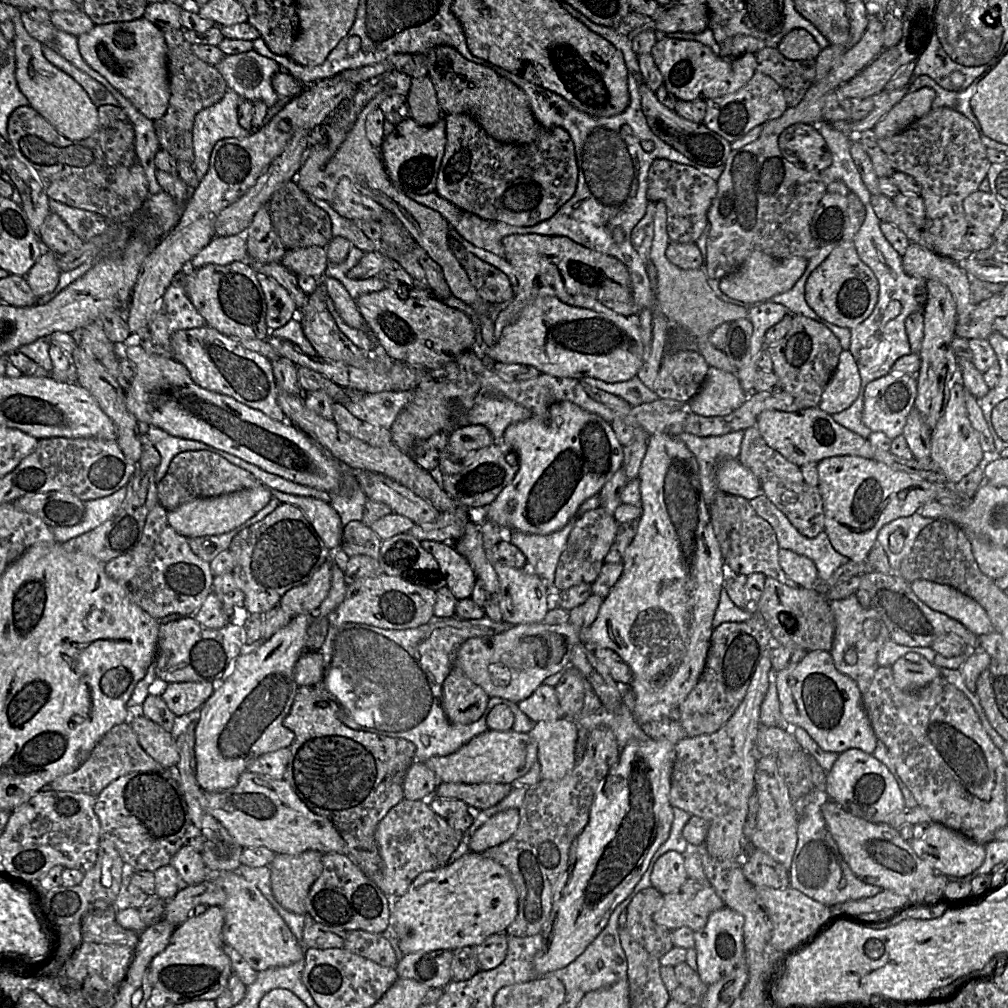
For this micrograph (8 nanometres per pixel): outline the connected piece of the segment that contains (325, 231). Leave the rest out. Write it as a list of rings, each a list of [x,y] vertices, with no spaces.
[[[295,181],[285,182],[274,192],[268,210],[273,228],[286,250],[313,246],[325,248],[334,237],[328,213],[317,206]]]

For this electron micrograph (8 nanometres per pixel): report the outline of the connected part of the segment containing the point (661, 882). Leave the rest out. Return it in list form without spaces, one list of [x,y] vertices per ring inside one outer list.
[[[669,851],[660,856],[650,875],[652,887],[663,895],[676,892],[687,878],[684,856],[676,851]]]

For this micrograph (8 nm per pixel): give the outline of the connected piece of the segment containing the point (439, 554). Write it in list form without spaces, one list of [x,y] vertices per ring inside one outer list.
[[[430,540],[420,541],[420,544],[438,562],[446,586],[455,598],[460,600],[471,597],[477,577],[467,559],[456,550],[454,545]]]

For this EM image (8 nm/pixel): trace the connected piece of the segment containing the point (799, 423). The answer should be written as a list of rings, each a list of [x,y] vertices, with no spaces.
[[[818,407],[803,408],[795,412],[765,410],[758,415],[755,425],[772,449],[799,467],[809,462],[818,463],[828,457],[851,455],[882,462],[894,470],[903,471],[930,482],[948,483],[941,468],[931,458],[904,459],[890,451],[879,449],[868,439],[837,423],[830,414]]]

